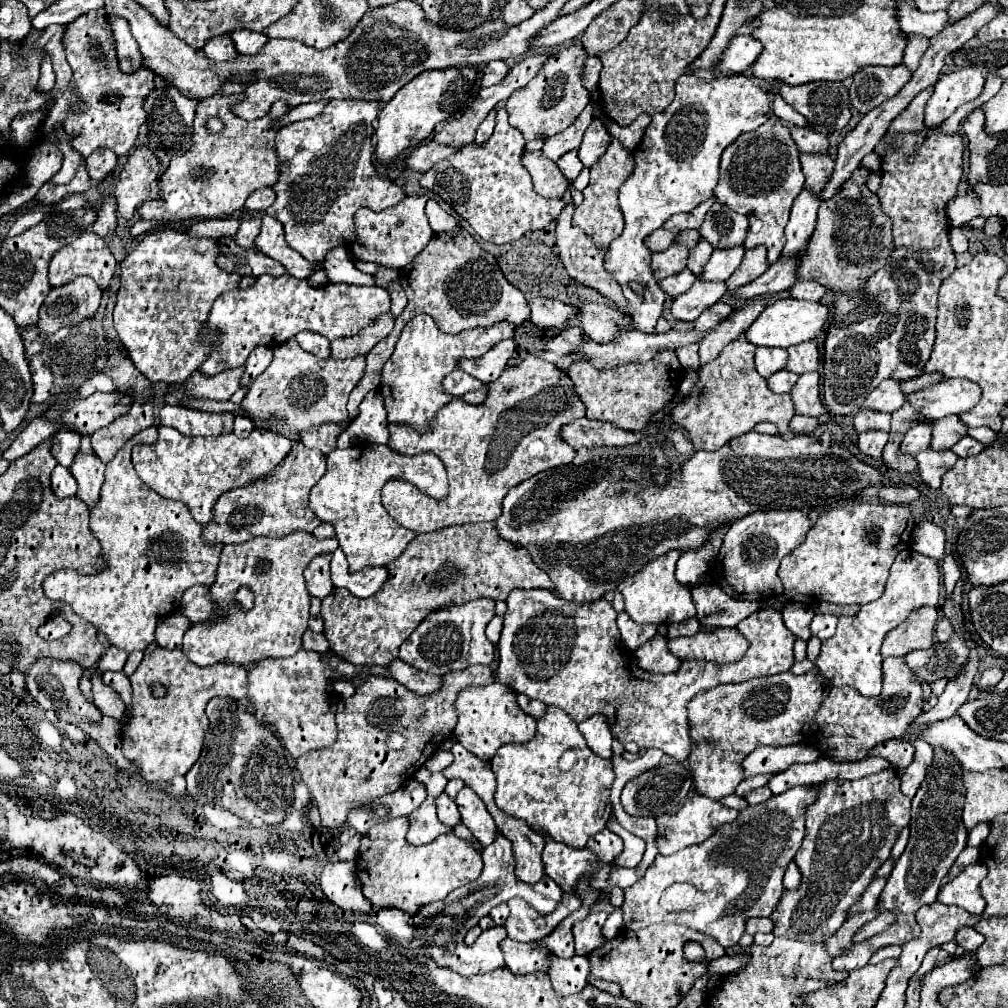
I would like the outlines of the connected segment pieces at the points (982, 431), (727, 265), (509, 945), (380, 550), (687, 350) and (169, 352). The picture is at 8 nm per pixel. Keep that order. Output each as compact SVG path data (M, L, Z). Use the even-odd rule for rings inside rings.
M975 427L969 428L967 435L977 439L980 443L983 443L984 447L992 445L995 441L996 433L989 427Z
M743 245L727 247L727 249L713 249L713 255L711 255L709 263L705 265L705 273L701 275L701 279L707 279L707 281L729 279L733 269L737 269L741 265L743 255L745 255Z
M503 939L501 941L501 951L505 955L505 965L513 973L533 973L533 971L547 971L547 961L545 955L549 949L543 945L533 945L533 943L517 943L513 939Z
M365 443L331 451L327 455L325 475L309 493L311 511L321 521L327 521L335 527L339 547L349 561L351 573L373 565L385 567L393 563L417 537L415 531L405 529L397 521L393 521L393 517L389 517L381 503L381 489L391 479L413 483L421 493L433 497L435 501L443 501L449 489L447 471L443 467L443 461L435 453L403 455L389 445Z
M693 343L690 345L686 345L682 348L676 349L677 357L681 366L686 371L698 371L701 364L699 361L699 344Z
M171 227L147 233L145 239L119 263L121 267L121 287L117 291L117 305L113 311L115 329L119 341L129 351L135 367L151 381L165 383L181 383L185 381L215 349L219 341L219 333L207 329L207 317L215 303L215 299L239 287L241 275L227 273L217 265L217 257L221 255L219 239L199 239L189 233L175 231Z

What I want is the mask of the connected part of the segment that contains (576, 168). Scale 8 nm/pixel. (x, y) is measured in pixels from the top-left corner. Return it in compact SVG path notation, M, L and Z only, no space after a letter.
M577 151L565 153L565 155L557 161L557 165L559 165L559 169L563 171L563 175L565 175L569 181L573 181L573 179L579 175L579 171L583 169L583 163L579 161Z

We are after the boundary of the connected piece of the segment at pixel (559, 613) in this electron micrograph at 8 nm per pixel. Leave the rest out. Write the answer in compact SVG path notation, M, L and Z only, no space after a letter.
M517 589L507 597L505 623L497 643L497 681L545 705L561 707L577 723L595 713L603 713L613 737L619 741L635 741L639 747L657 747L679 763L687 763L693 749L687 703L697 693L721 683L741 683L741 677L747 681L783 673L793 665L795 635L785 627L779 611L755 611L745 617L737 629L747 637L751 647L745 657L733 665L683 661L675 673L647 673L637 669L633 659L627 663L629 651L619 641L617 613L605 599L581 605L555 597L551 591Z

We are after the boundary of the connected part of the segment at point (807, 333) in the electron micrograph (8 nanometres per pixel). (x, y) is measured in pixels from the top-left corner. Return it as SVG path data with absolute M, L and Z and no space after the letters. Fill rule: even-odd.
M793 297L779 299L773 305L767 305L765 311L755 319L755 323L747 329L747 341L759 347L791 347L811 339L825 335L825 327L831 319L831 307L819 301L799 301Z

